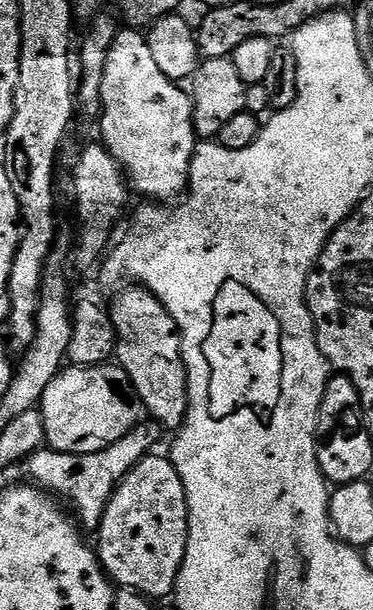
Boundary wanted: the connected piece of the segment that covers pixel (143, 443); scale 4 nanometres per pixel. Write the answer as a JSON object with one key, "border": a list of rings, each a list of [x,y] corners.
{"border":[[[143,420],[128,434],[121,436],[121,440],[117,440],[117,444],[109,444],[109,448],[105,448],[101,452],[61,454],[50,448],[38,450],[25,463],[27,474],[31,477],[28,479],[40,490],[46,490],[48,494],[62,500],[68,507],[71,505],[70,509],[73,511],[74,517],[81,523],[84,531],[98,531],[105,508],[115,495],[115,489],[141,459],[148,457],[154,451],[151,449],[158,444],[159,434],[161,435],[161,427],[158,422]]]}

